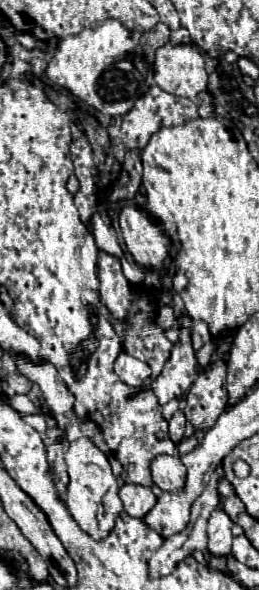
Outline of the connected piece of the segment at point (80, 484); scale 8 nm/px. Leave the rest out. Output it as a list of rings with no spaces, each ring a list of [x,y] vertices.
[[[79,437],[67,445],[67,449],[63,451],[63,459],[69,475],[69,487],[63,495],[69,515],[93,539],[105,537],[107,531],[113,527],[117,513],[121,513],[121,501],[117,497],[119,483],[117,477],[111,473],[107,457],[87,437]]]

